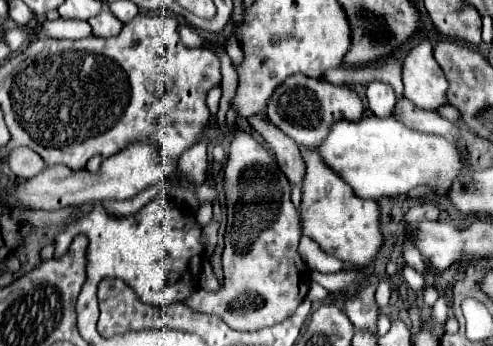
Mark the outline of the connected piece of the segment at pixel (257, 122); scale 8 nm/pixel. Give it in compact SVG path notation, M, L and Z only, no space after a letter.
M256 113L252 117L248 117L248 123L252 125L254 131L258 131L262 135L262 139L270 145L270 149L276 155L276 163L280 167L280 171L290 179L290 183L300 185L302 177L304 177L304 161L300 155L298 145L294 143L294 139L290 139L288 135L284 135L276 125L272 125L264 113Z

